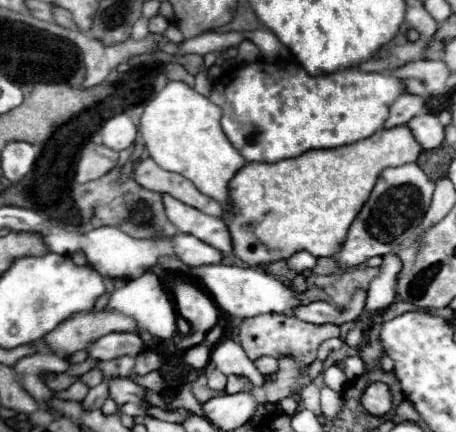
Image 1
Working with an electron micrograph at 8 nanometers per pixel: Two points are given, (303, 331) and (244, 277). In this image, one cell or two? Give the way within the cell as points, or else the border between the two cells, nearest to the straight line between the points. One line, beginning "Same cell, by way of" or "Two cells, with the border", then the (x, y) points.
Two cells, with the border (241, 320), (244, 318), (257, 316), (258, 314), (263, 313), (276, 313), (284, 316), (293, 315)

